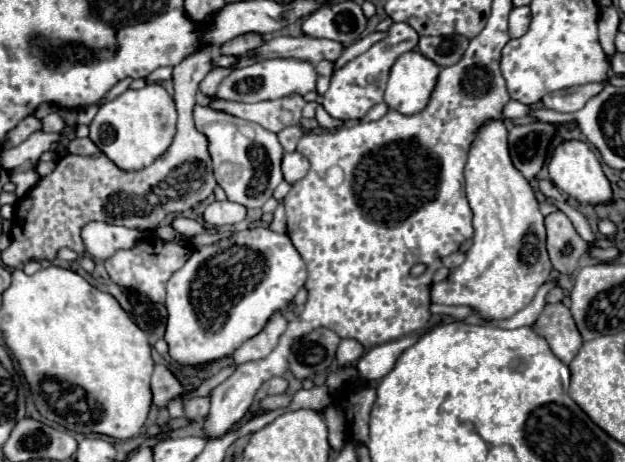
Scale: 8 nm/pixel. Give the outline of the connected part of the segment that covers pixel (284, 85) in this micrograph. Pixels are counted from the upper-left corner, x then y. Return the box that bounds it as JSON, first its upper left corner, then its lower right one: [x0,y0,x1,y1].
[217,58,317,102]

